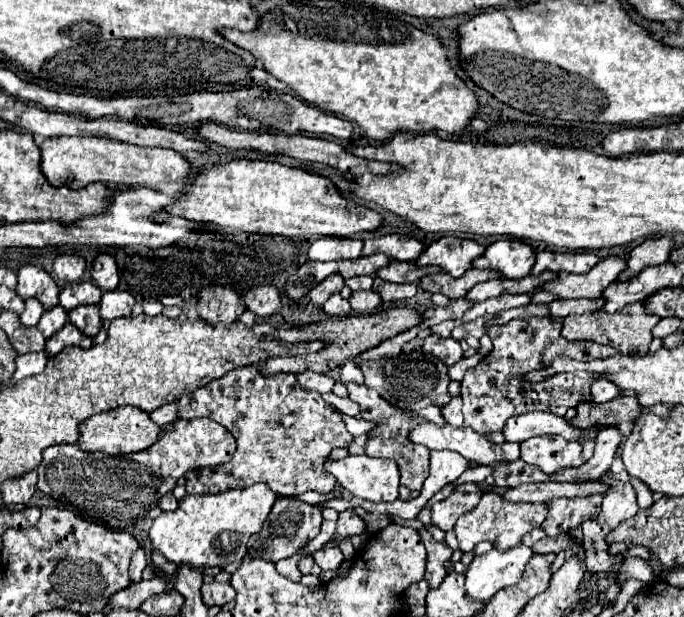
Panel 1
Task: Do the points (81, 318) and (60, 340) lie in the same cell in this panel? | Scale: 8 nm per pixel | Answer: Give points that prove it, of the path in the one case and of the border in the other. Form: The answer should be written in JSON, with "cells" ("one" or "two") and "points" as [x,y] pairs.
{"cells":"two","points":[[69,321],[76,328],[78,328],[80,332],[83,332],[86,336],[89,336],[92,339]]}

